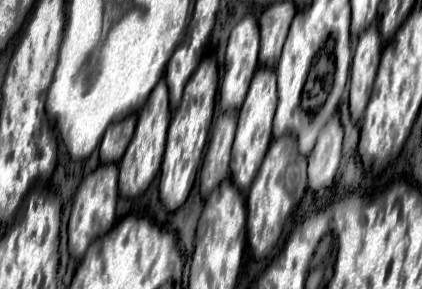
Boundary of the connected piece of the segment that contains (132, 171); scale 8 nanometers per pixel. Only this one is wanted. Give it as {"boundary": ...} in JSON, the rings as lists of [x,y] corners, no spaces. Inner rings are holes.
{"boundary":[[[160,79],[160,85],[156,85],[152,89],[152,97],[148,97],[148,105],[144,105],[144,109],[138,115],[134,137],[132,137],[132,141],[130,141],[122,161],[120,161],[120,183],[118,183],[118,187],[120,187],[120,193],[124,197],[136,197],[142,191],[146,191],[146,187],[150,185],[150,181],[158,173],[160,163],[162,163],[162,155],[164,155],[168,123],[170,123],[168,87],[166,87],[166,81]]]}

